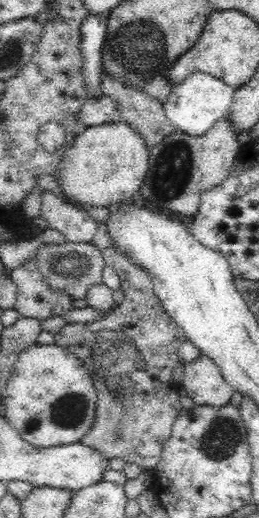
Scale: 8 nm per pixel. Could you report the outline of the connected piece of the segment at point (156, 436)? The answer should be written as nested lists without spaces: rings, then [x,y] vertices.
[[[112,246],[102,249],[102,254],[106,264],[111,265],[120,276],[120,289],[125,299],[99,320],[69,323],[60,331],[55,331],[55,345],[83,361],[96,390],[94,423],[82,436],[81,444],[94,448],[108,460],[120,457],[129,464],[152,470],[160,461],[162,449],[171,436],[173,423],[183,410],[181,396],[178,394],[179,381],[174,371],[176,362],[180,360],[177,355],[179,345],[186,340],[186,334],[170,317],[154,292],[150,276],[141,267],[131,263],[129,257]]]

